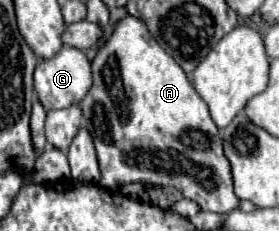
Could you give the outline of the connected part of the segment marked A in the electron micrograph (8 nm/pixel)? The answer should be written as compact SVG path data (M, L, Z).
M134 16L122 18L110 40L98 50L92 60L94 84L82 100L82 126L90 132L98 164L100 164L100 186L112 190L114 184L122 186L128 182L144 182L152 186L174 186L184 198L196 200L202 210L210 212L232 212L238 208L238 198L232 190L232 176L228 174L228 158L224 156L222 140L216 124L208 114L206 102L188 82L184 70L168 56L160 44L150 36L142 20Z

